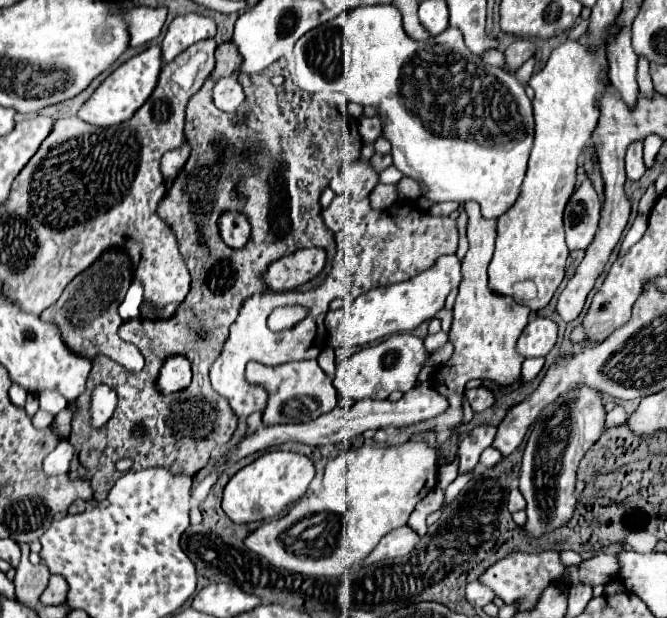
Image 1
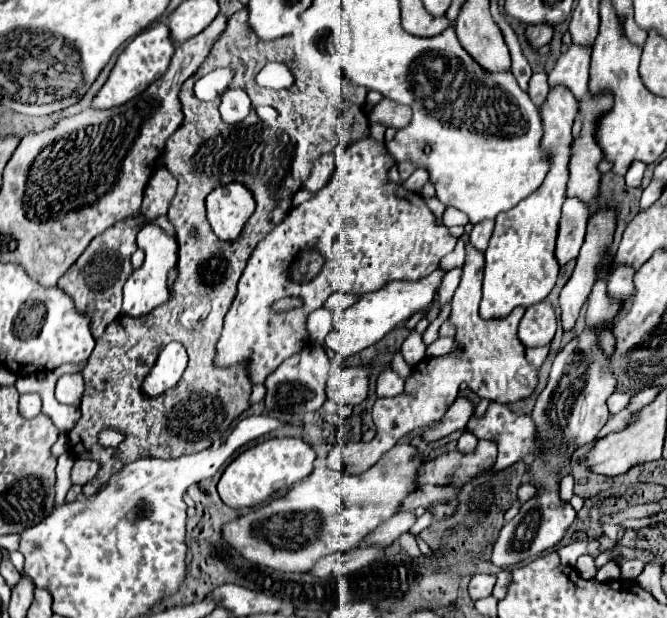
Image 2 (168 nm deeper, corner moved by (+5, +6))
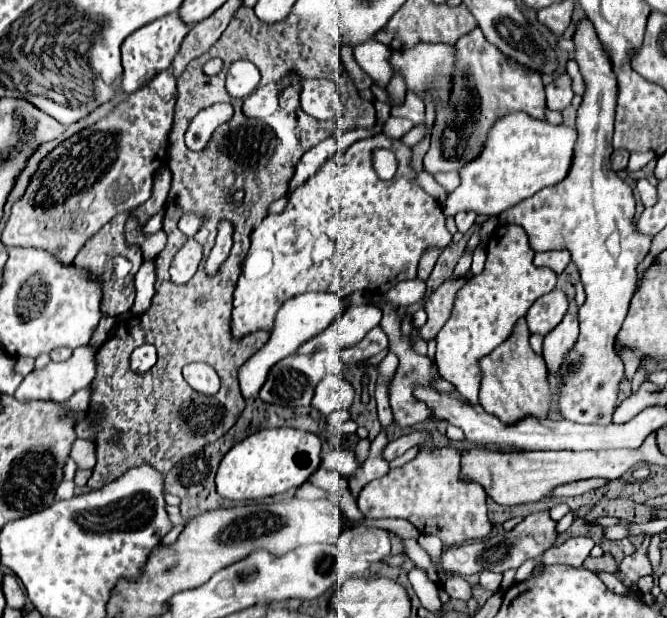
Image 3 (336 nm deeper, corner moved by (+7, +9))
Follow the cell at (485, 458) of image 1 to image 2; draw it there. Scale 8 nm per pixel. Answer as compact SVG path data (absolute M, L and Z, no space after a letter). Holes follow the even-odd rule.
M464 432L460 438L458 438L458 444L456 444L456 450L462 452L462 454L470 454L474 452L478 446L478 438L474 438L474 434L470 432Z

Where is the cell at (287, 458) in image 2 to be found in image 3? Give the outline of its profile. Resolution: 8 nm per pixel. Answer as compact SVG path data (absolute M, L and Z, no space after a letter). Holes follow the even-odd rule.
M280 427L262 429L236 443L220 461L216 473L218 495L232 501L264 499L298 489L320 467L320 439L314 433Z

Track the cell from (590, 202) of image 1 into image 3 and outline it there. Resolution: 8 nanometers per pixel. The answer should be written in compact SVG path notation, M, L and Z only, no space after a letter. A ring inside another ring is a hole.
M544 251L544 253L534 255L534 265L536 267L548 267L556 275L560 275L566 269L568 263L570 263L570 253L568 251Z

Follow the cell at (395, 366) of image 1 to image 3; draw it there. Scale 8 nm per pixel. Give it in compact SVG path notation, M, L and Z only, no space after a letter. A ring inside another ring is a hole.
M326 375L314 389L312 407L328 415L336 409L348 409L354 399L354 389L344 379L338 381L336 375Z

